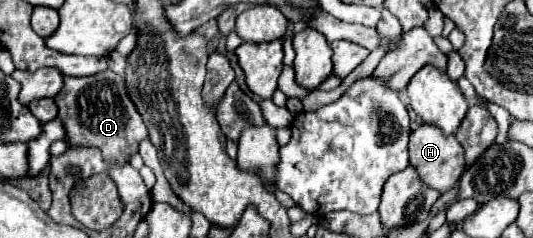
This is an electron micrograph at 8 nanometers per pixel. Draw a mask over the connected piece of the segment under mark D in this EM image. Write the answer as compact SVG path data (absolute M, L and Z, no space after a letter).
M109 69L93 77L65 77L65 85L55 97L55 105L59 107L57 117L65 125L67 145L97 147L105 161L113 161L113 165L127 165L129 157L139 151L139 141L149 139L145 123L129 99L125 79Z

